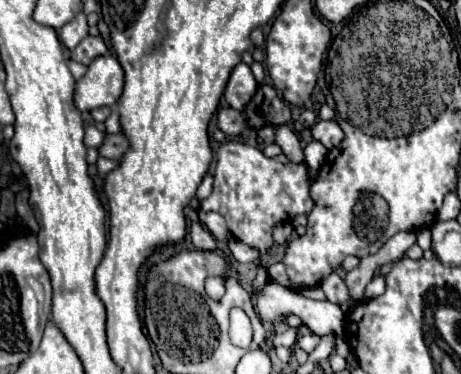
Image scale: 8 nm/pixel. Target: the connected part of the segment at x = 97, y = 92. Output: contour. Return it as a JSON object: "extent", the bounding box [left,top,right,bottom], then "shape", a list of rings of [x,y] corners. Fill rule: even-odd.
{"extent":[74,54,124,112],"shape":[[[112,54],[98,56],[84,78],[76,82],[74,104],[80,112],[88,112],[100,106],[114,106],[122,96],[124,70]]]}

